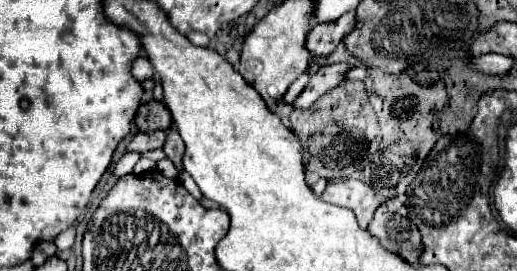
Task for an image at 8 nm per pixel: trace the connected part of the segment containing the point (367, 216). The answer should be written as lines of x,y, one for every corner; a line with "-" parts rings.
341,180
337,184
327,184
321,200
353,210
363,230
369,226
377,206
384,202
384,198
373,187
359,180

